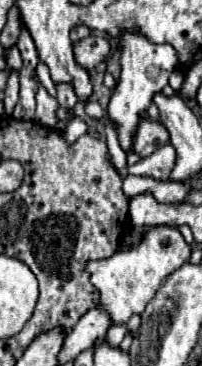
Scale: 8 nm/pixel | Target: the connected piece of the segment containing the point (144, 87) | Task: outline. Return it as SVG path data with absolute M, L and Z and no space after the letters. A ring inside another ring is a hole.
M121 30L121 34L115 38L119 54L121 54L121 76L113 90L111 102L109 102L109 120L117 122L117 136L121 142L121 148L129 154L131 152L131 140L135 134L135 128L139 124L139 112L147 110L147 106L153 102L153 94L161 92L163 86L167 86L169 74L179 66L177 52L169 44L153 44L139 32Z

